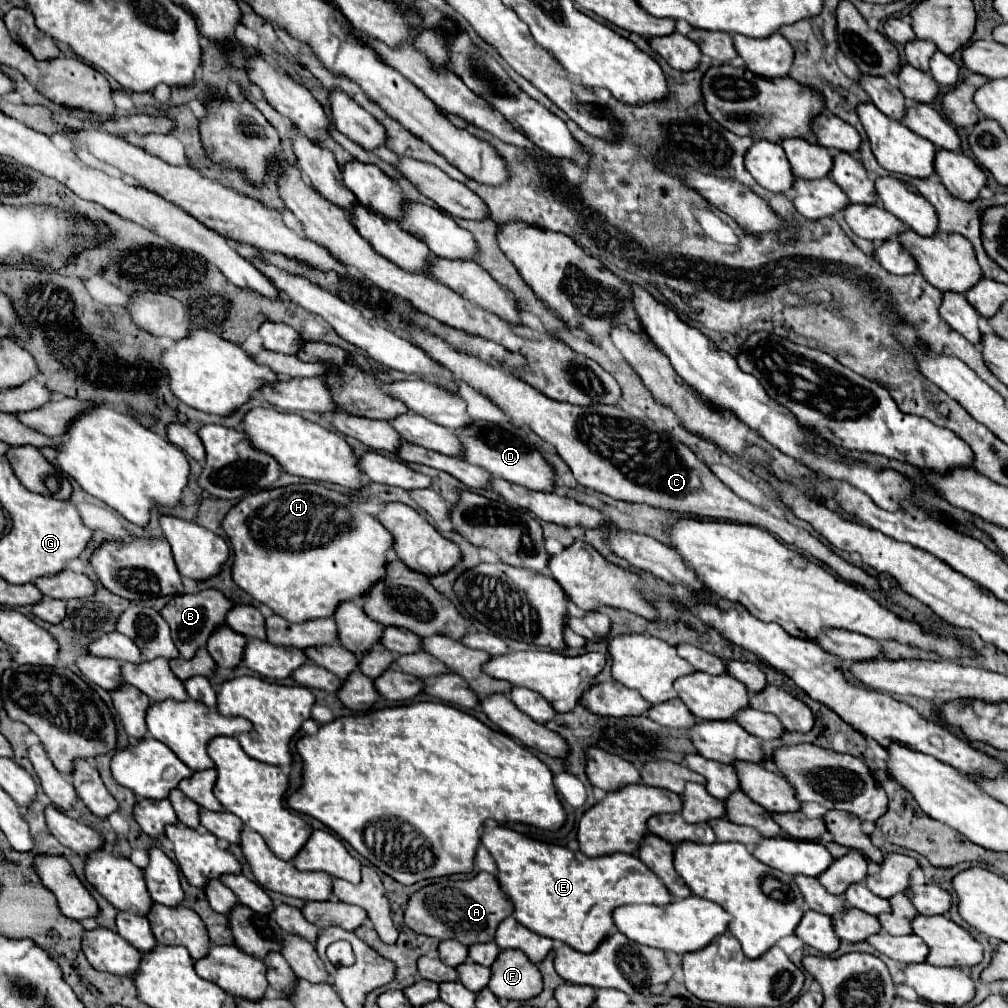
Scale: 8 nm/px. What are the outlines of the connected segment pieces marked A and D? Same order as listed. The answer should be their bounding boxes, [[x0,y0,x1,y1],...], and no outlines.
[[404,871,514,947],[456,421,554,493]]

